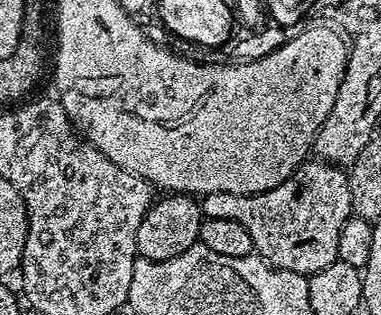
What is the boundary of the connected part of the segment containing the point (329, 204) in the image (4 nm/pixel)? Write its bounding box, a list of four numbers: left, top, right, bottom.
[200,159,352,273]

